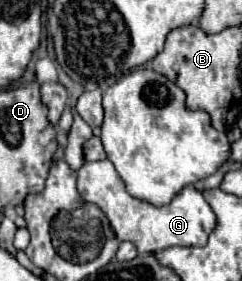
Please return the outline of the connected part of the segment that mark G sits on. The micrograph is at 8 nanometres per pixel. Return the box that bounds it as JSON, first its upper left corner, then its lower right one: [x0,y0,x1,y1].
[78,158,216,254]

